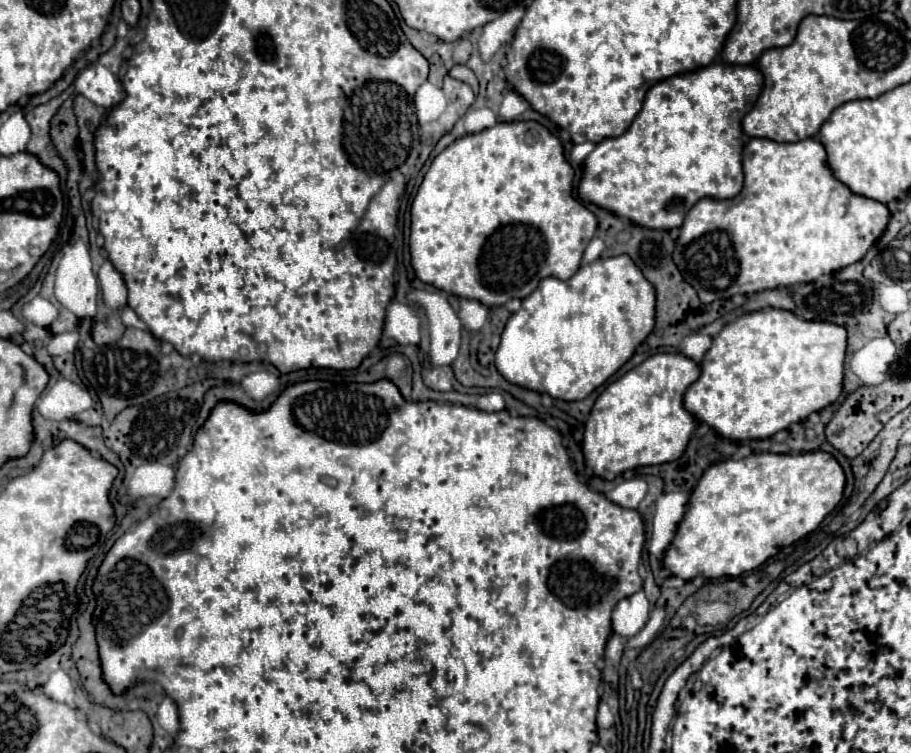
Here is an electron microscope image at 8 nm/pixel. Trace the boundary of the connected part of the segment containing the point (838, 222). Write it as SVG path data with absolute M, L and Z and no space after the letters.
M750 139L744 147L744 153L742 153L742 165L744 165L744 189L730 201L700 199L688 211L688 217L684 219L684 225L680 227L680 237L678 237L676 249L674 249L674 263L678 265L684 279L698 291L698 297L700 297L702 303L712 303L716 299L730 299L732 295L738 295L738 293L746 295L746 293L758 293L758 291L764 291L764 289L792 287L796 283L816 281L824 273L834 273L836 269L844 269L844 267L860 261L868 253L868 249L884 233L884 229L890 221L890 211L884 203L852 193L844 183L840 183L834 177L830 165L828 165L826 149L818 139L804 139L804 141L798 141L798 143L778 143L778 141L770 141L770 139Z

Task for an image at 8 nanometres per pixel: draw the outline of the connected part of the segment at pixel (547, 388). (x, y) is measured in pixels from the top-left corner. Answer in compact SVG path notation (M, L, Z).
M618 255L618 257L606 257L606 259L596 259L594 263L588 263L588 265L582 265L574 277L570 277L568 281L562 281L562 279L556 279L556 277L546 277L540 281L540 285L536 287L534 293L530 293L524 301L522 301L522 307L520 311L516 311L506 327L504 327L504 333L502 333L502 341L500 341L500 347L496 351L496 369L500 371L500 375L508 381L508 383L516 383L516 385L522 385L526 389L532 389L532 391L538 391L538 393L548 393L556 399L562 399L562 401L578 401L578 399L584 399L588 397L594 389L598 389L600 385L604 385L636 351L636 347L652 333L654 329L654 323L656 323L656 289L654 285L640 273L638 265L630 259L630 257L624 257L624 255Z

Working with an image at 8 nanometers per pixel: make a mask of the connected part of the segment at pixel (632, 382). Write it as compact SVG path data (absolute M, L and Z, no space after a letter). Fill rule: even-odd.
M656 353L648 357L644 363L628 371L622 379L610 383L602 395L596 399L590 417L584 427L582 451L586 465L602 479L614 479L628 469L644 467L644 465L660 465L668 461L676 461L684 455L690 437L694 435L698 421L692 413L684 409L684 393L686 389L700 377L700 365L682 353Z

